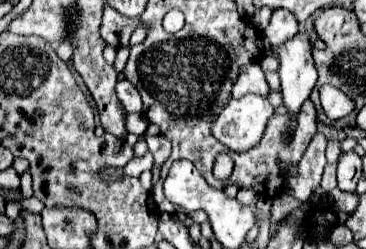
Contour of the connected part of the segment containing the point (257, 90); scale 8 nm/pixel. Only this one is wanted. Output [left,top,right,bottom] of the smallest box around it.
[232,64,270,98]

